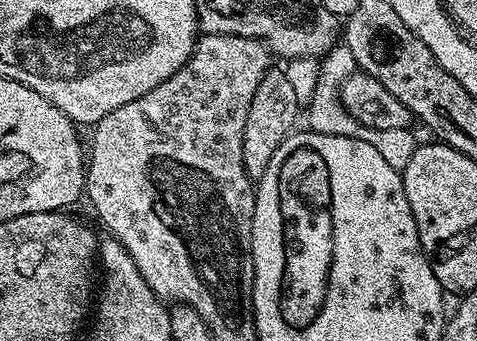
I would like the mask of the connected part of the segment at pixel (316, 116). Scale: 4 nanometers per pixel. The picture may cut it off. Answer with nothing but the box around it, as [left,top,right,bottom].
[305,51,417,171]

